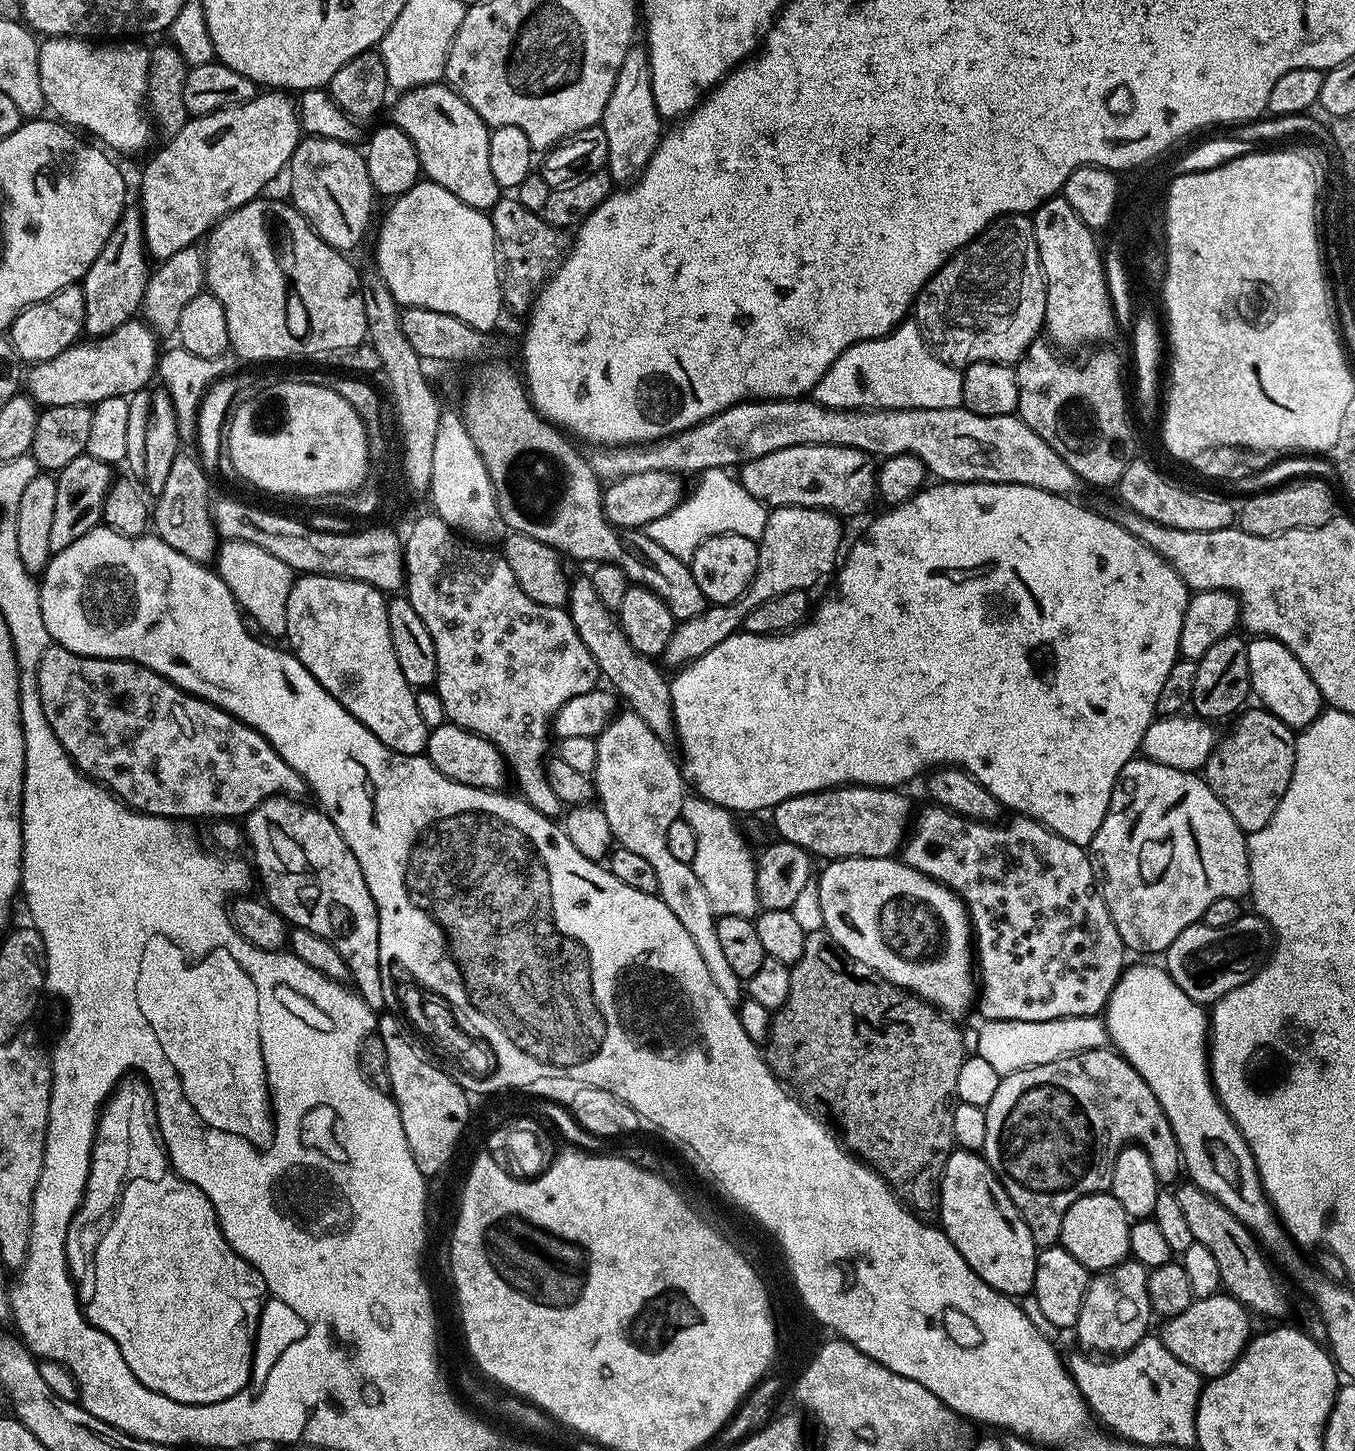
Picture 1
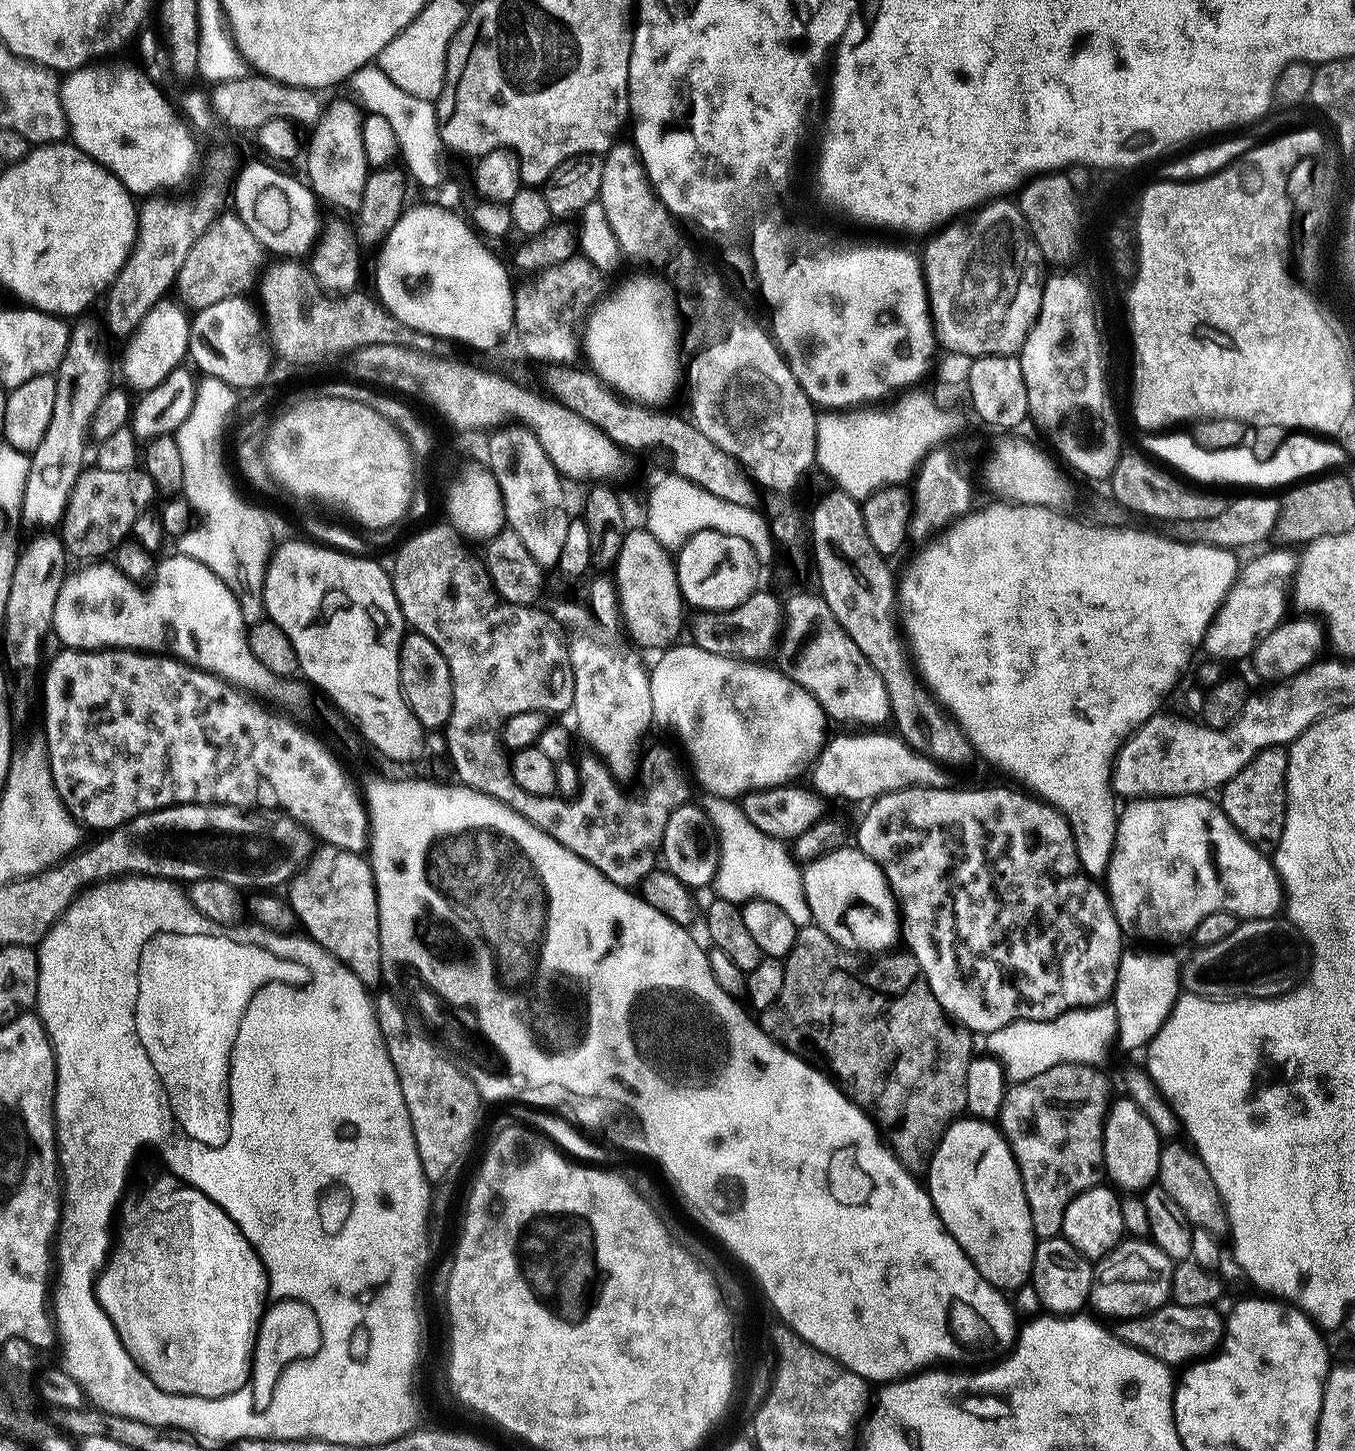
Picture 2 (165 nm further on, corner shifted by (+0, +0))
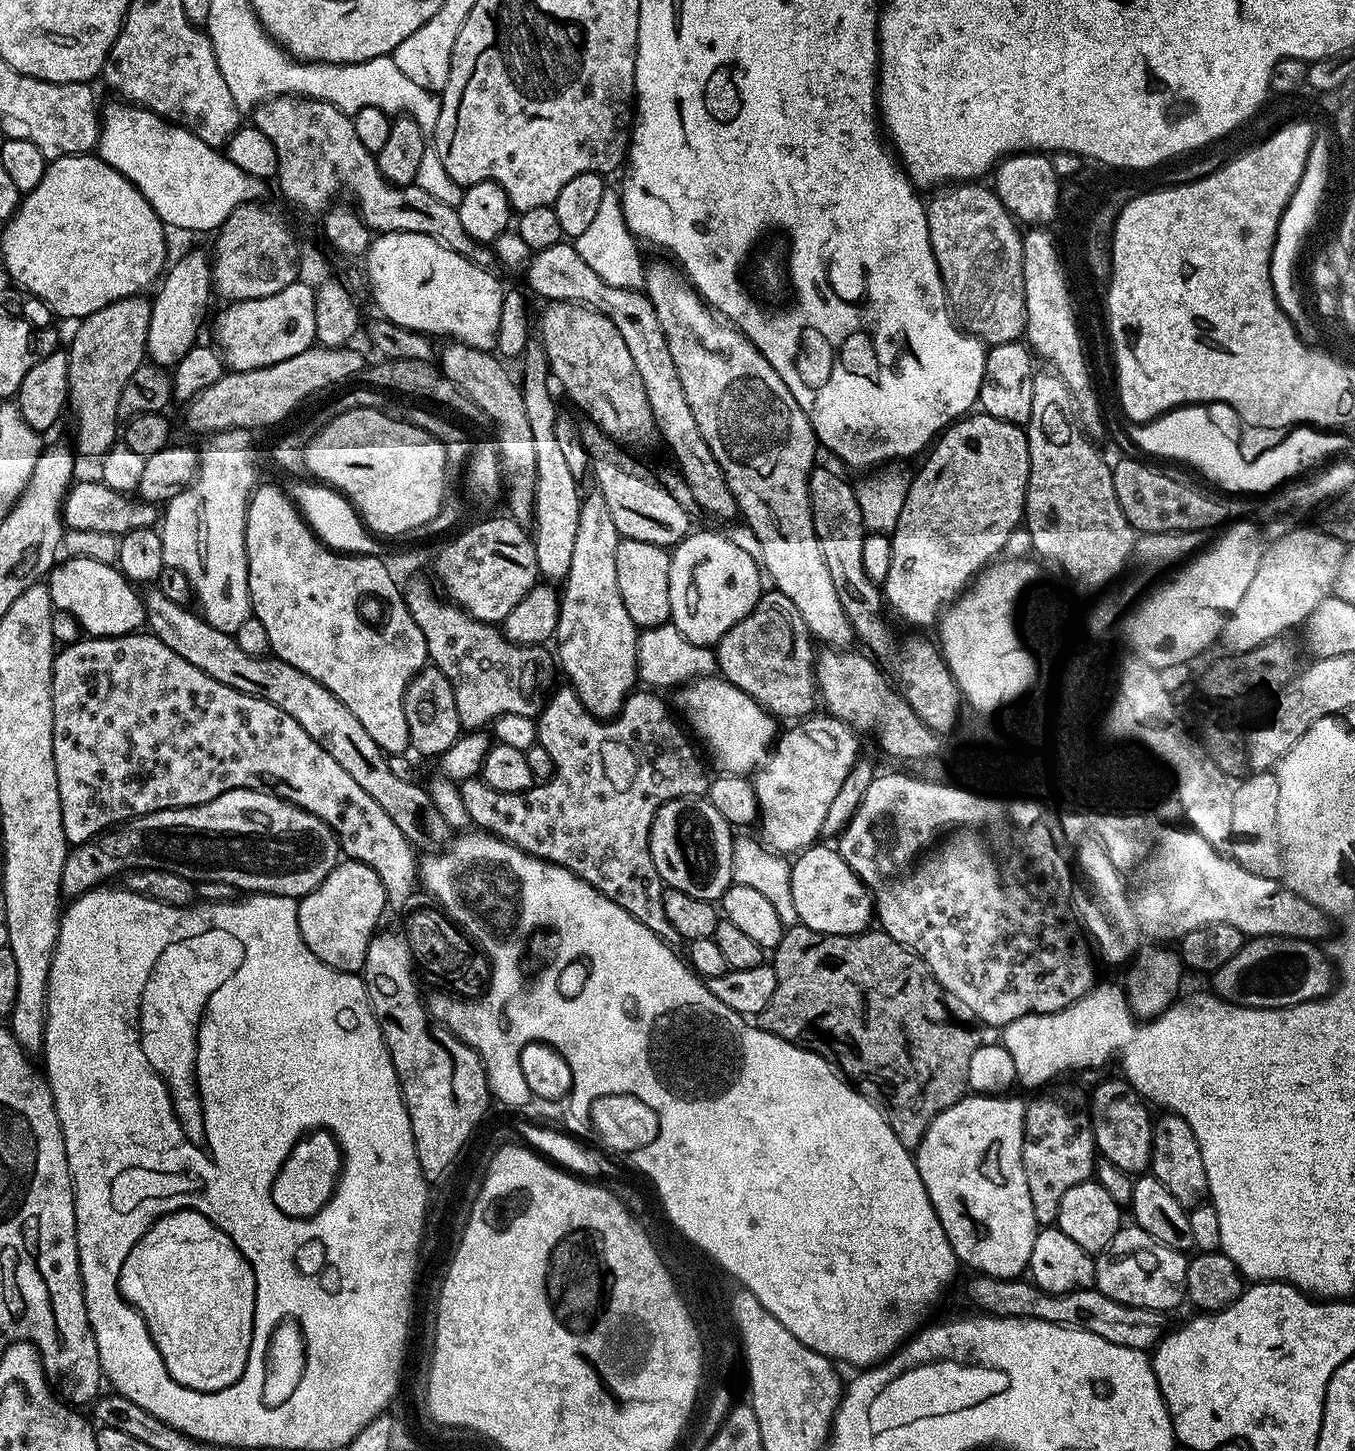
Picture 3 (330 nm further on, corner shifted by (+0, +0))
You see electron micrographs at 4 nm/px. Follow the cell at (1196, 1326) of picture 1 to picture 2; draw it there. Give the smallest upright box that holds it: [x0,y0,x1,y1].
[1115,1302,1224,1366]

